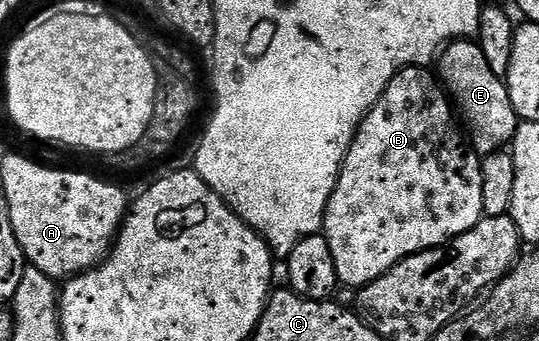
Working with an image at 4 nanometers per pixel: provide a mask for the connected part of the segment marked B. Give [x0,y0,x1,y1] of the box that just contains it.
[322,66,483,290]

